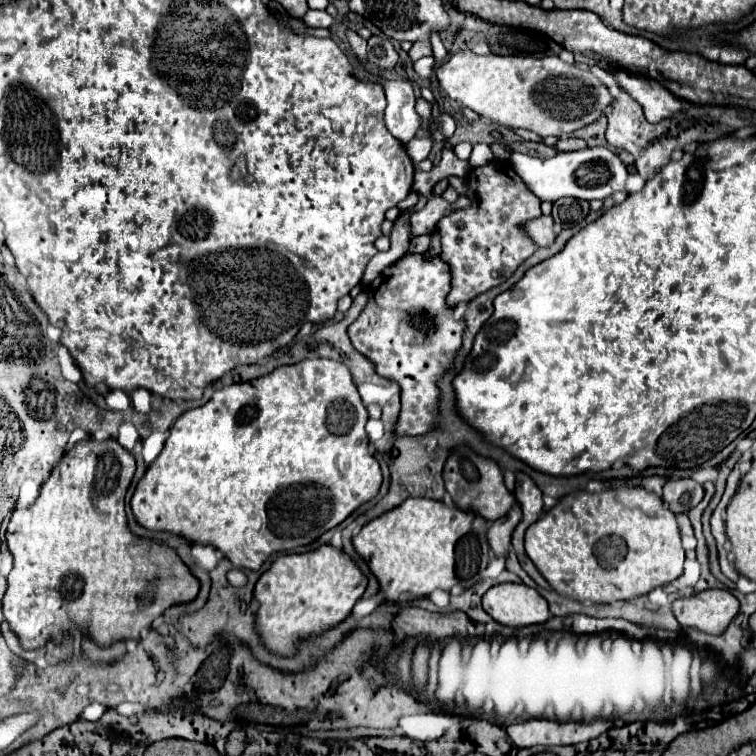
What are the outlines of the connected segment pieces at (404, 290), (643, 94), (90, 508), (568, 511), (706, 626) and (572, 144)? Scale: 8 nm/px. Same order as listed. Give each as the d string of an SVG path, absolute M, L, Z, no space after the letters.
M405 255L385 267L367 287L369 303L349 325L353 347L375 363L381 377L389 377L401 387L401 411L393 429L395 437L423 435L433 429L439 399L435 381L453 365L465 331L465 323L455 321L453 309L445 305L449 287L449 265L441 257L427 261L423 255Z
M621 69L607 71L607 73L613 75L615 81L627 93L631 93L631 97L637 103L643 105L643 111L645 111L645 117L649 123L663 121L665 117L671 117L673 113L683 109L683 103L677 97L673 97L665 87L661 87L661 83L657 83L657 81L649 81L647 77L625 73Z
M85 439L61 459L37 501L13 513L5 539L15 561L3 597L3 615L23 649L41 649L71 631L87 633L99 647L109 647L117 641L139 641L141 631L151 627L165 609L197 597L199 581L173 549L131 535L125 517L125 491L133 473L133 455L115 439L101 443Z
M625 487L625 489L607 489L607 491L601 491L601 493L587 493L587 491L581 491L577 493L575 497L573 495L567 495L563 497L553 509L549 509L547 513L543 513L539 517L539 521L535 521L529 529L527 529L527 535L525 535L525 551L529 555L529 559L535 563L535 567L539 569L539 573L549 581L551 589L557 591L559 595L565 595L565 597L571 597L575 601L591 601L591 603L613 603L613 601L631 601L635 597L641 597L641 595L647 595L649 591L677 579L681 573L683 573L683 559L685 559L685 553L683 553L683 547L681 547L681 539L679 539L679 527L677 527L677 521L675 521L675 515L663 505L661 497L657 497L655 493L649 493L645 491L643 487Z
M709 589L693 597L677 599L673 603L673 613L681 627L721 635L739 613L739 601L725 589Z
M563 137L555 147L557 147L557 151L577 151L577 149L585 149L587 143L577 137Z

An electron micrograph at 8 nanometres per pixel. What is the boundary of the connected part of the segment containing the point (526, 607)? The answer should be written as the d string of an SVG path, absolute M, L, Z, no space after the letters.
M501 583L483 595L483 609L493 621L507 627L539 625L549 619L547 601L523 583Z

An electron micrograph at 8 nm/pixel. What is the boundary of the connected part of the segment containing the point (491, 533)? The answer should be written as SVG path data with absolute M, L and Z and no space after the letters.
M513 505L513 509L505 517L491 523L491 527L487 529L487 541L495 555L503 557L507 555L507 549L511 545L511 533L519 521L521 521L521 509L519 505Z

